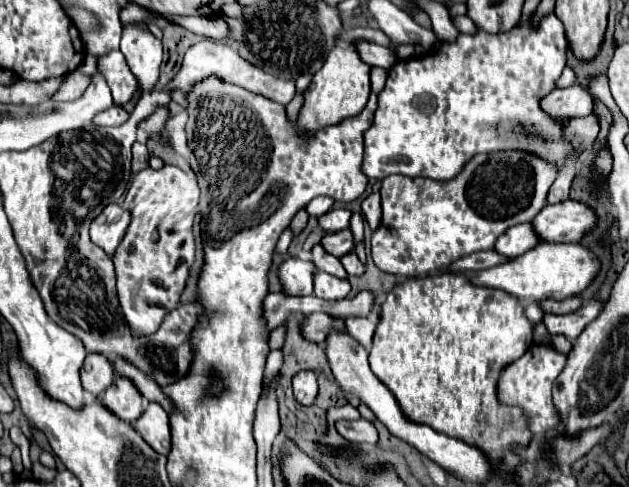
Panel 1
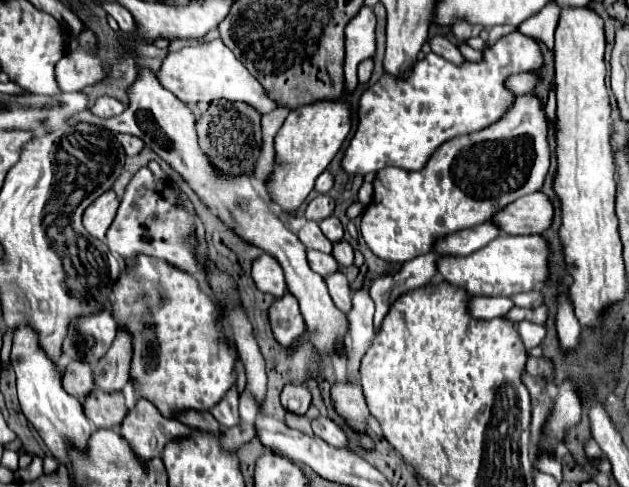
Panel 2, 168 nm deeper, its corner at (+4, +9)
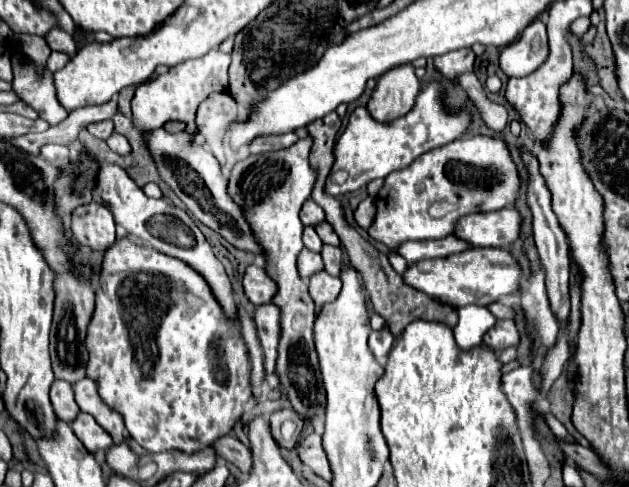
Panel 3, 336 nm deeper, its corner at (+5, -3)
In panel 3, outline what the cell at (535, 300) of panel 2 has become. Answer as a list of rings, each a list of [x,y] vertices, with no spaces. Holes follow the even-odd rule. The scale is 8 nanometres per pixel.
[[[496,302],[496,304],[490,304],[488,306],[492,312],[494,312],[494,316],[496,318],[514,318],[516,316],[516,312],[514,312],[514,308],[510,308],[510,306],[504,306],[504,304],[500,304],[500,302]]]

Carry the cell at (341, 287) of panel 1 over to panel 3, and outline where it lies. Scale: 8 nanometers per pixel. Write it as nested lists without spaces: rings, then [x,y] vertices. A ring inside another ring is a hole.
[[[304,248],[304,250],[300,252],[300,256],[298,256],[298,272],[300,272],[300,278],[302,278],[304,282],[308,282],[310,276],[316,274],[316,272],[320,272],[320,270],[324,270],[324,264],[322,264],[320,254],[308,252],[308,250]]]

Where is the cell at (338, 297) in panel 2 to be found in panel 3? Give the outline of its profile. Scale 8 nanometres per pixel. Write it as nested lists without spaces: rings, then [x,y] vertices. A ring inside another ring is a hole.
[[[318,272],[310,278],[310,296],[315,304],[315,316],[318,316],[321,308],[328,302],[334,302],[336,296],[342,290],[342,280],[328,276],[328,272]]]

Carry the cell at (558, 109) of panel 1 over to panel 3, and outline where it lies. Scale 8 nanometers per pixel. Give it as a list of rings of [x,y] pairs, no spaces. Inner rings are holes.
[[[468,136],[454,140],[452,144],[444,144],[426,152],[412,164],[412,168],[404,168],[404,172],[394,172],[394,176],[384,178],[384,186],[376,196],[376,216],[368,234],[398,252],[398,248],[408,240],[436,240],[446,238],[456,232],[456,224],[460,218],[474,212],[492,212],[512,206],[518,198],[520,176],[518,166],[510,154],[508,142],[500,136]]]

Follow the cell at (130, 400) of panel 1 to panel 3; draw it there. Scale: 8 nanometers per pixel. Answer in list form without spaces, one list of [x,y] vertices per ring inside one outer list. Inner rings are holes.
[[[86,412],[78,414],[78,418],[72,424],[72,430],[90,452],[96,452],[100,448],[108,450],[114,444],[112,436],[108,436],[108,432],[94,420],[92,414],[86,414]]]

